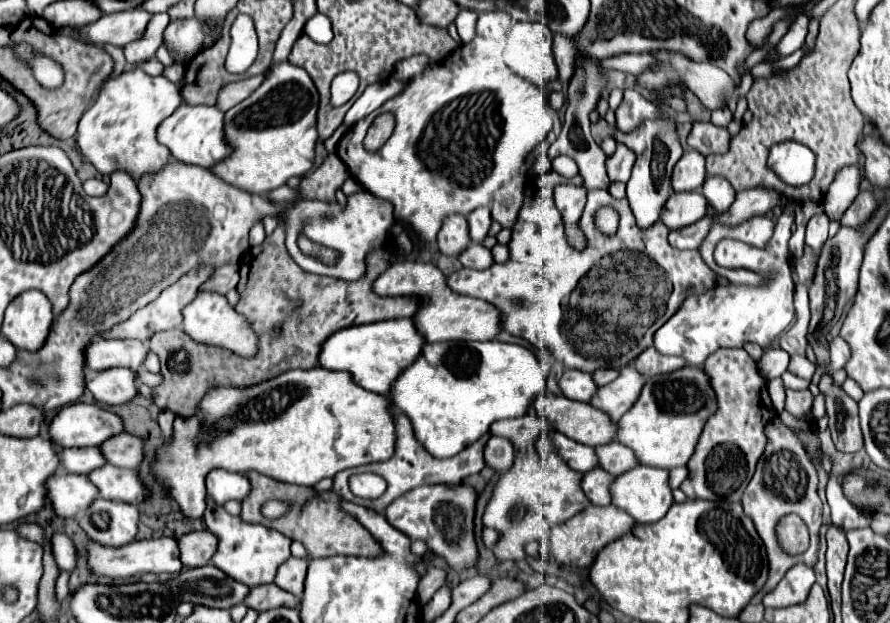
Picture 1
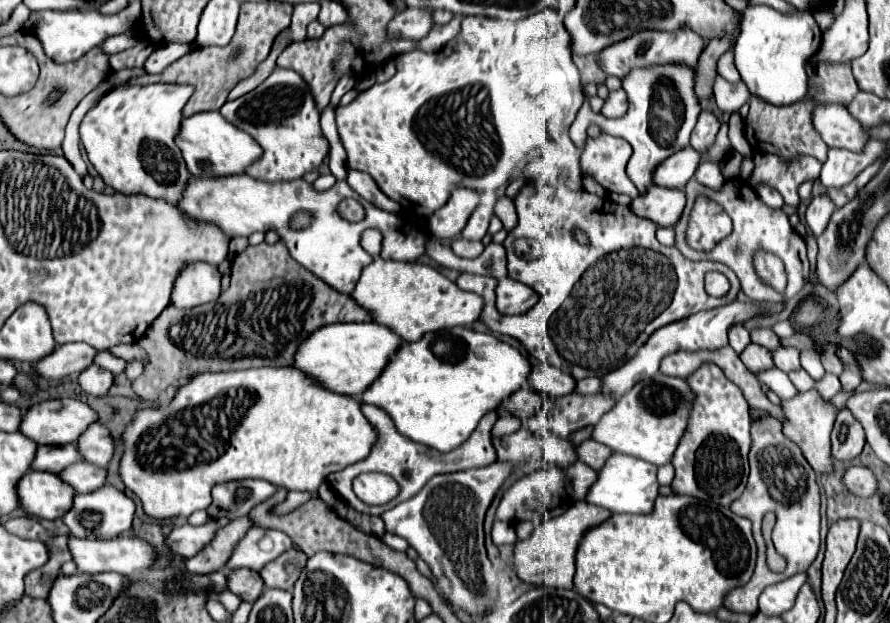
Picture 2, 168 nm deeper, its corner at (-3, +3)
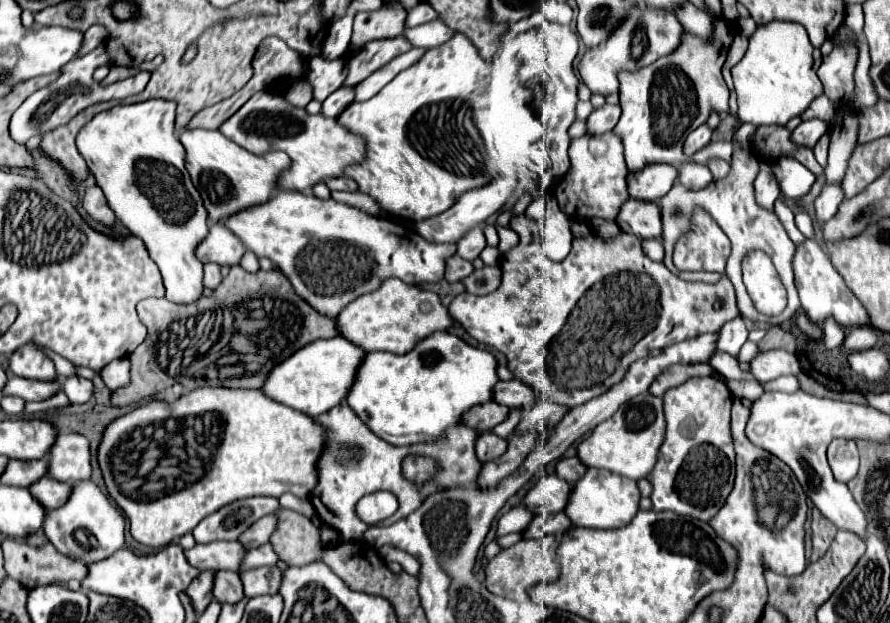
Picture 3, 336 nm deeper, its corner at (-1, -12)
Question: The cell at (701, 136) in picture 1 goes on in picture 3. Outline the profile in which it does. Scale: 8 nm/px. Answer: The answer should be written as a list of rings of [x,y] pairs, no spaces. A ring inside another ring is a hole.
[[[701,125],[699,129],[695,129],[693,133],[689,133],[687,135],[687,139],[685,139],[685,147],[683,147],[683,151],[685,151],[685,155],[693,155],[695,151],[699,151],[699,149],[703,149],[705,145],[709,145],[711,143],[711,129],[709,129],[709,125]]]

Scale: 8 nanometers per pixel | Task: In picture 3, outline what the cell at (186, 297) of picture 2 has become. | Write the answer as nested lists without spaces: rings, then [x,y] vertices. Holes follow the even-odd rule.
[[[151,99],[135,105],[117,105],[109,111],[95,115],[77,135],[77,149],[87,161],[97,185],[105,193],[107,205],[115,217],[139,239],[143,239],[151,259],[161,269],[167,299],[171,303],[187,305],[203,297],[203,263],[195,257],[197,245],[209,233],[207,211],[199,191],[193,187],[185,169],[185,149],[175,135],[177,103],[167,99]]]

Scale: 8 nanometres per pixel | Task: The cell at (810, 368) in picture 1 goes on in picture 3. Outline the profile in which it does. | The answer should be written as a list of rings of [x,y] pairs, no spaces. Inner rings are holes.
[[[775,349],[775,351],[765,351],[765,353],[757,355],[751,361],[751,373],[759,381],[767,383],[781,375],[799,375],[801,367],[793,353],[789,353],[785,349]]]

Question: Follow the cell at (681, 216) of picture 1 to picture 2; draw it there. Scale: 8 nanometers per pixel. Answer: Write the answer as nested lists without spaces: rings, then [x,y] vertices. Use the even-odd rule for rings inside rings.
[[[651,186],[647,192],[631,200],[629,208],[633,214],[655,222],[657,226],[673,226],[685,206],[685,194],[673,188]]]

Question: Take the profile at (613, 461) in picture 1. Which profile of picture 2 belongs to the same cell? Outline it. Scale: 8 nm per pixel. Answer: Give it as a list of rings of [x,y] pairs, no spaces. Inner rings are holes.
[[[585,440],[575,450],[577,450],[577,460],[591,466],[593,470],[599,470],[601,464],[605,464],[605,460],[611,456],[609,448],[603,448],[603,444],[597,444],[595,440]]]

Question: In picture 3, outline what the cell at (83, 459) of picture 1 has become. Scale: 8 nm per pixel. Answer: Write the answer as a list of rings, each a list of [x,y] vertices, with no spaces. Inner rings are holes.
[[[47,459],[11,461],[1,477],[1,483],[15,487],[31,487],[31,483],[43,479],[45,475],[47,475]]]

